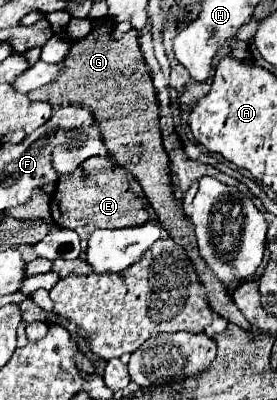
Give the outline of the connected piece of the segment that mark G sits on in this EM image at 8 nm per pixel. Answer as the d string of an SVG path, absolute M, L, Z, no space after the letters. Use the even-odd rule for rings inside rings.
M111 19L95 21L93 29L87 37L71 41L69 55L61 63L61 75L37 91L29 91L27 95L33 101L47 101L51 105L65 105L65 103L81 103L89 107L99 121L113 119L113 133L105 133L105 147L109 155L125 167L143 187L145 197L149 199L151 207L155 209L157 221L161 227L169 233L169 237L179 243L185 253L189 255L191 263L195 265L197 277L201 279L201 285L205 287L209 307L221 315L225 321L239 325L241 329L251 329L247 319L239 313L237 305L233 303L231 295L225 291L225 287L219 283L219 279L209 271L205 261L201 259L197 251L197 241L193 233L193 225L183 213L181 207L177 207L177 201L171 191L171 177L169 177L169 159L161 143L161 129L159 129L159 105L155 97L153 79L149 75L149 65L145 63L137 31L127 31L121 39L113 37L115 23ZM133 163L133 165L131 165Z

